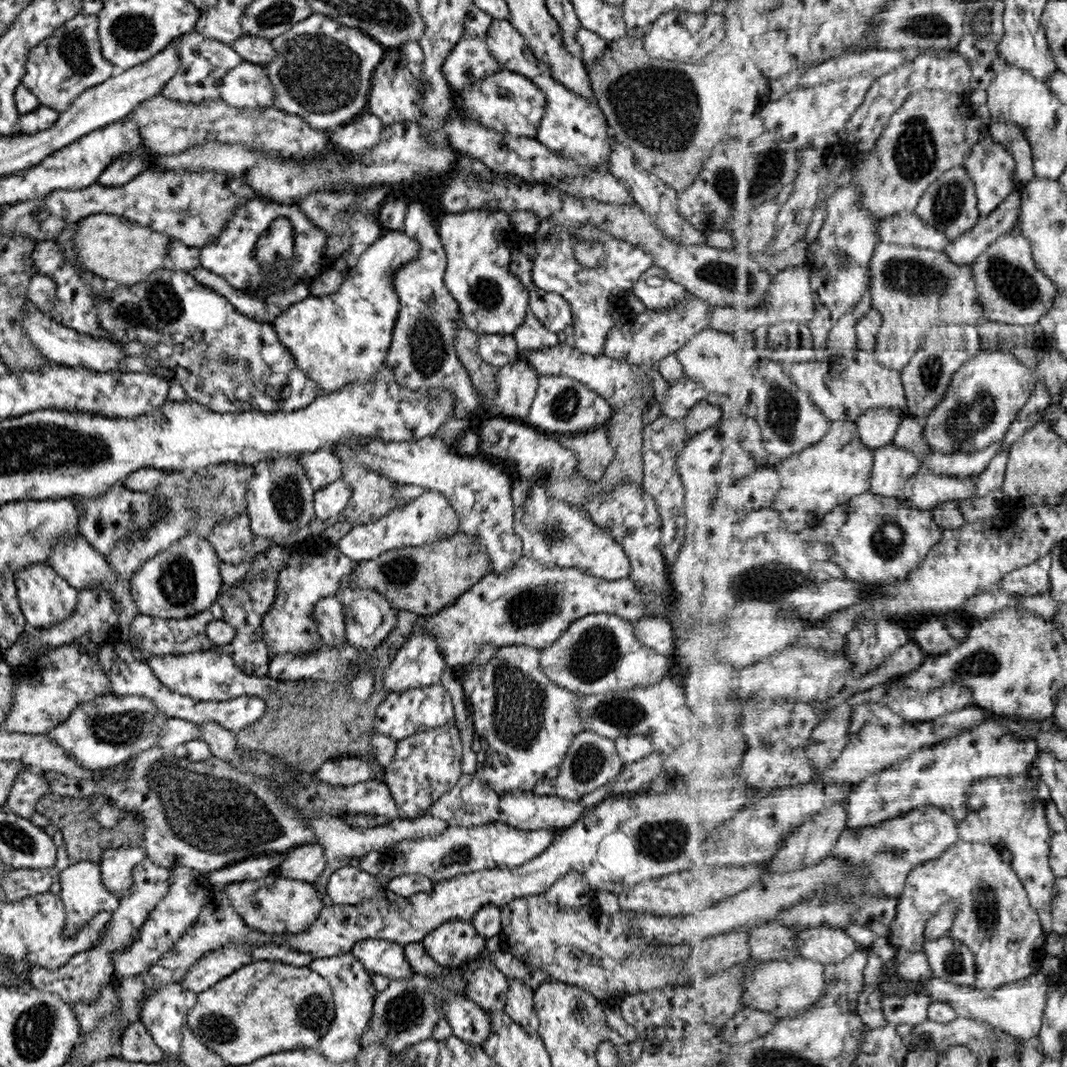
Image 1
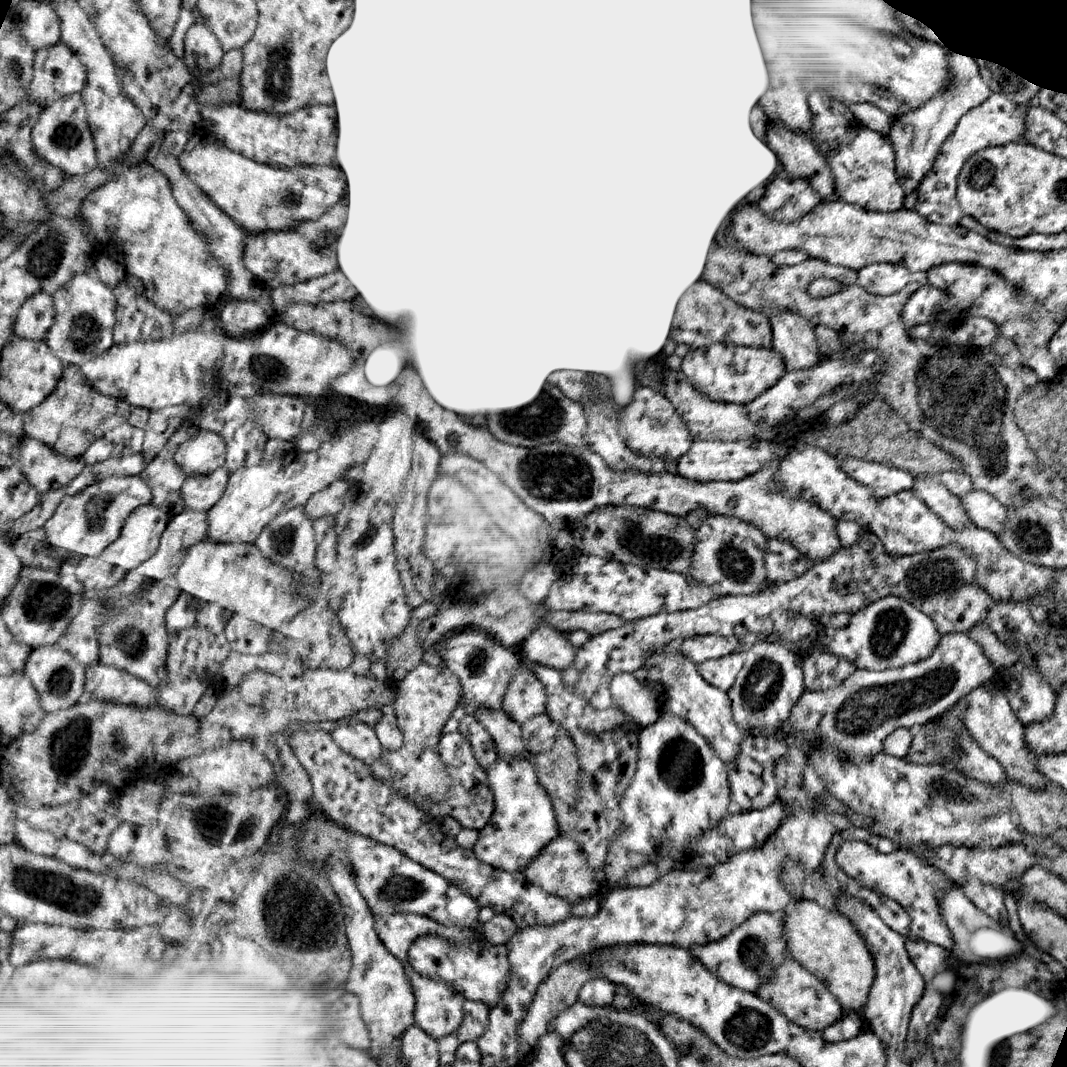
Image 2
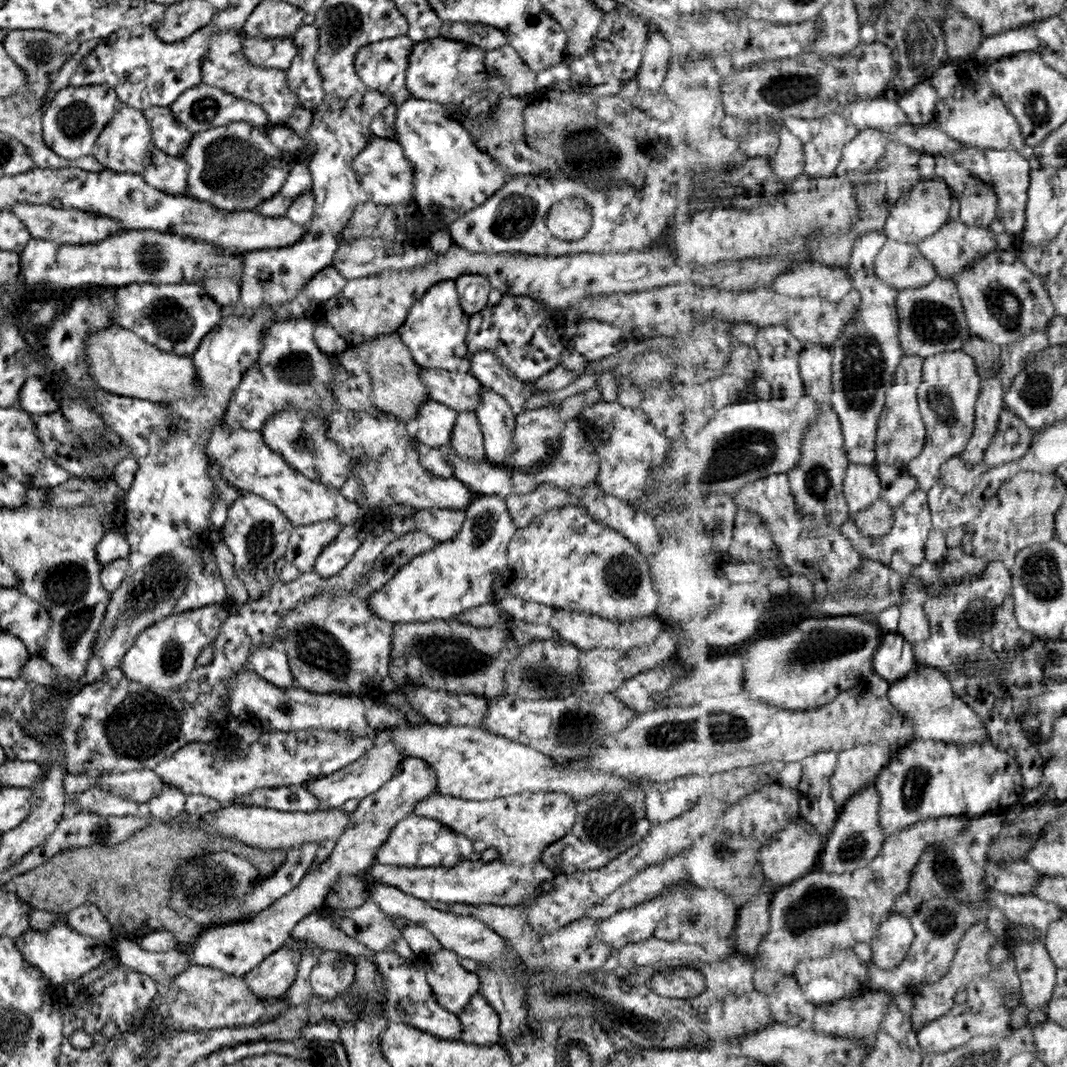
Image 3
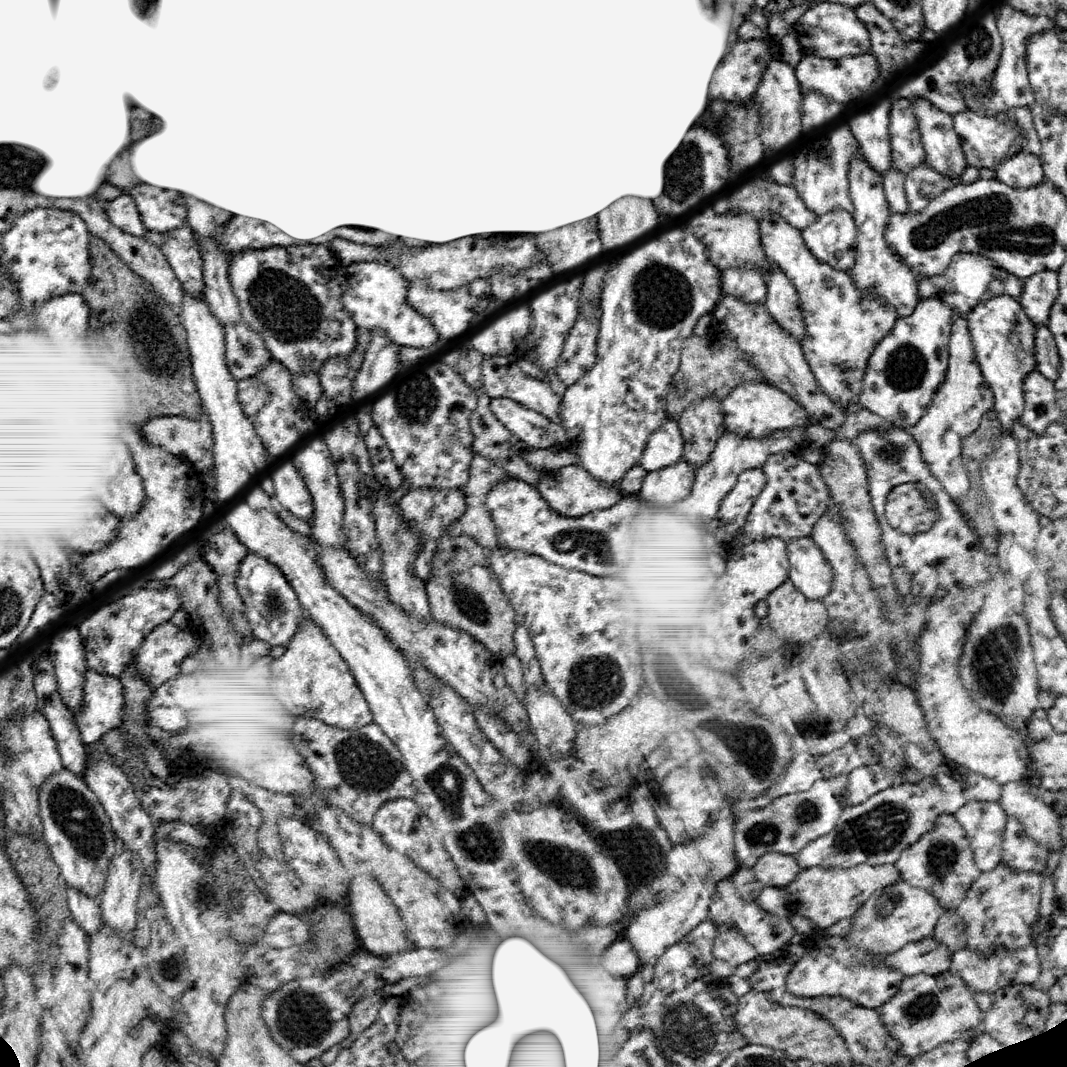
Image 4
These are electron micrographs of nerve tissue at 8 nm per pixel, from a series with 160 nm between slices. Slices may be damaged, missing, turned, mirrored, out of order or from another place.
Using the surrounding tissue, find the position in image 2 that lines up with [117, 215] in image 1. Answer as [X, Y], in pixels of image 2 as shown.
[849, 1002]

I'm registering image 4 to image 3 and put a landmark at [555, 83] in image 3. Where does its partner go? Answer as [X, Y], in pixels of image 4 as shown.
[1026, 440]

